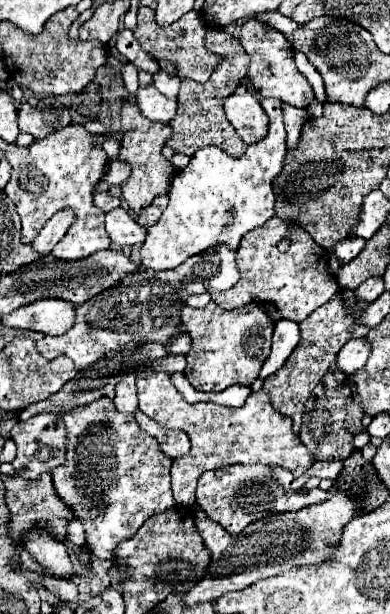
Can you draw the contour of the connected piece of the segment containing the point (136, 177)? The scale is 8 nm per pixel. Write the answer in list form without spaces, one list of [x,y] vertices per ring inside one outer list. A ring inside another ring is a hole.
[[[125,102],[123,110],[121,110],[121,128],[123,128],[121,130],[123,140],[121,140],[119,160],[127,162],[131,166],[129,180],[121,184],[123,200],[127,202],[127,206],[133,214],[141,214],[141,210],[145,210],[157,194],[169,192],[169,184],[175,174],[175,166],[167,158],[163,158],[161,148],[171,138],[171,128],[161,122],[151,122],[147,118],[143,118],[139,108],[129,102]]]

